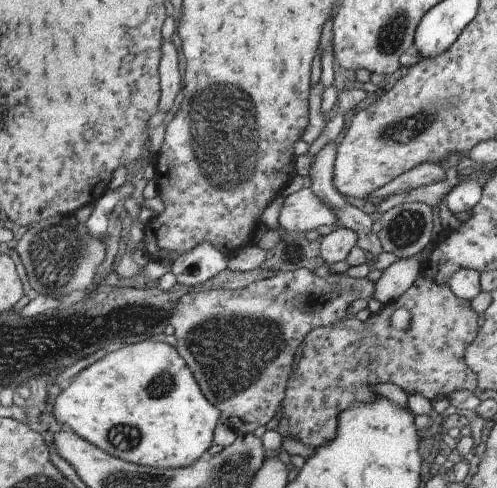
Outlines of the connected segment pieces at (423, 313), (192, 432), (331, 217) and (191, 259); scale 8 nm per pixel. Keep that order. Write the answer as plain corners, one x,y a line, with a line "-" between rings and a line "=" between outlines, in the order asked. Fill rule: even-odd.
420,275
418,280
416,280
416,282
414,282
414,284
412,284
412,286
410,286
410,288
408,288
408,290
406,290
406,292
404,292
398,300
394,300
394,302
390,302
390,304
385,304
384,310
382,310
380,314
374,313
370,315
368,320
365,321
361,321
356,316
350,315
348,318
339,320
334,324
314,328
311,334
307,335
307,339
304,340
304,355
292,375
291,384
288,387
287,399
283,402
284,406
282,406
284,415
282,416
282,420
280,420
276,430
278,430
282,436
296,436
296,438
299,438
301,442
305,443
306,447
316,448
316,446
322,446
322,444
330,442
330,440
334,439
338,434
339,415
346,411
352,403
376,400
376,396
378,394
372,390
372,386
374,386
377,382
394,383
396,386
400,386
407,395
422,394
424,398
428,398
430,401
434,400
434,398
438,398
438,396
449,397
450,394
454,394
456,390
476,390
476,374
472,372
471,368
466,366
466,362
464,362
464,352
466,352
466,348
472,344
473,340
476,340
478,331
478,312
474,312
474,310
472,310
471,300
456,298
449,286
436,284
434,280
424,278
-
399,308
406,308
411,314
409,325
404,330
398,330
391,324
392,314
394,314
394,311
=
154,340
142,341
130,345
122,345
118,352
112,352
108,356
103,357
93,365
84,369
76,378
74,383
70,385
56,400
56,408
54,415
63,424
68,424
73,430
76,430
80,435
88,441
92,441
96,446
114,455
115,457
138,463
139,465
158,466
158,468
188,468
194,466
198,460
202,460
205,452
210,450
214,442
214,434
223,420
223,412
216,404
212,404
212,400
204,392
203,386
199,382
199,378
194,376
194,372
190,370
188,362
180,356
181,352
177,346
167,344
166,342
154,342
=
305,187
284,200
280,224
287,232
306,233
320,226
332,226
337,223
338,218
334,210
324,204
310,187
=
204,242
175,261
173,274
180,285
211,284
218,275
228,270
229,260
212,242

